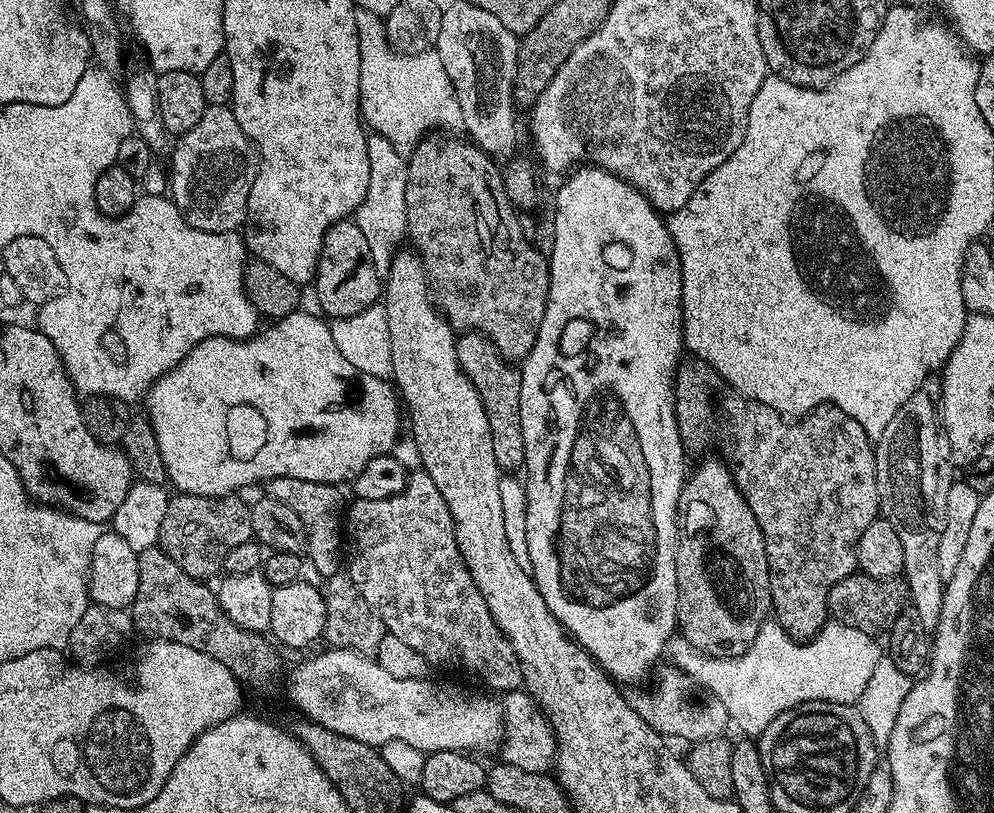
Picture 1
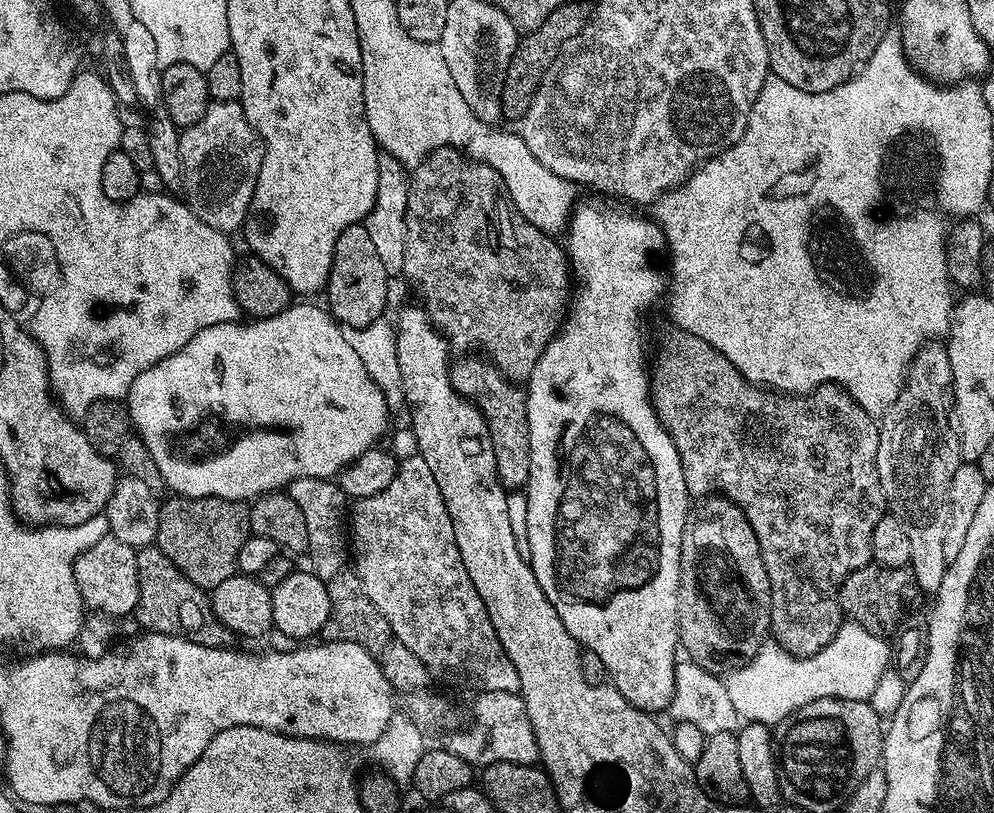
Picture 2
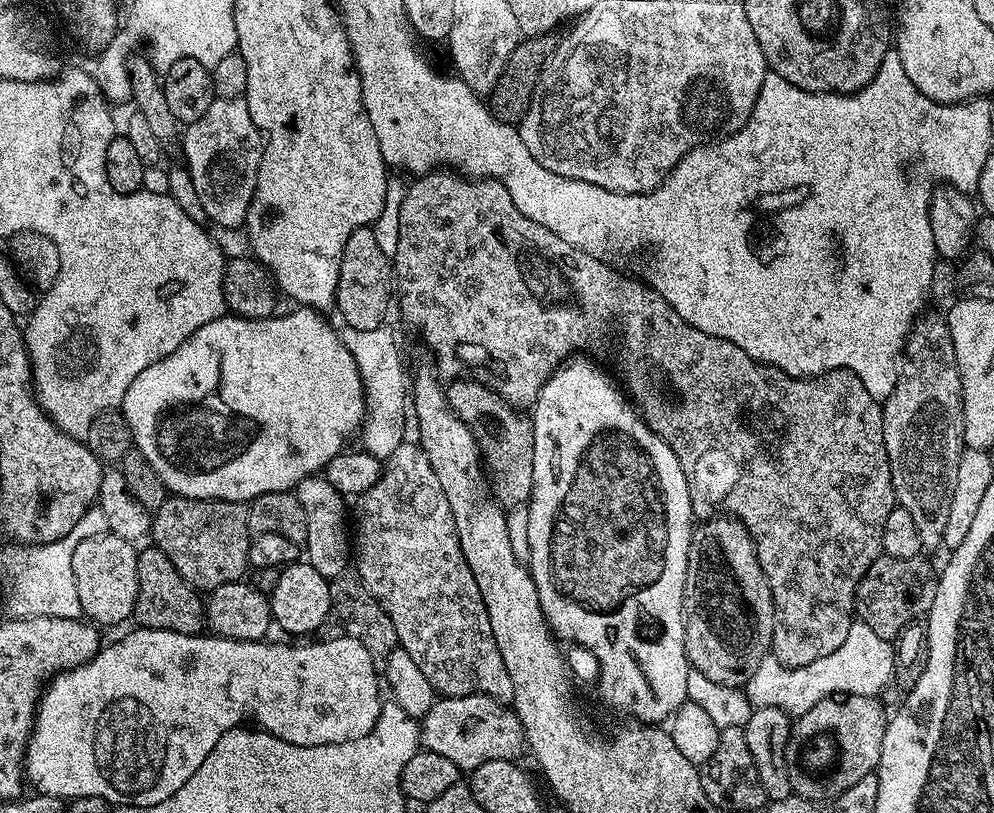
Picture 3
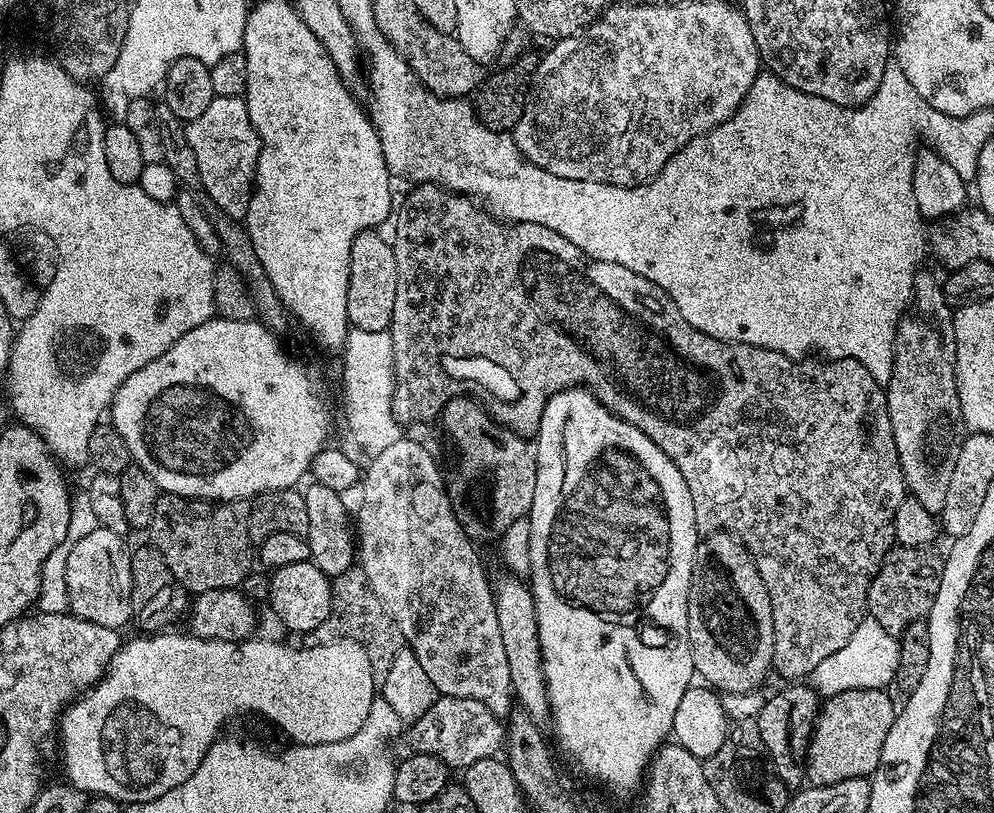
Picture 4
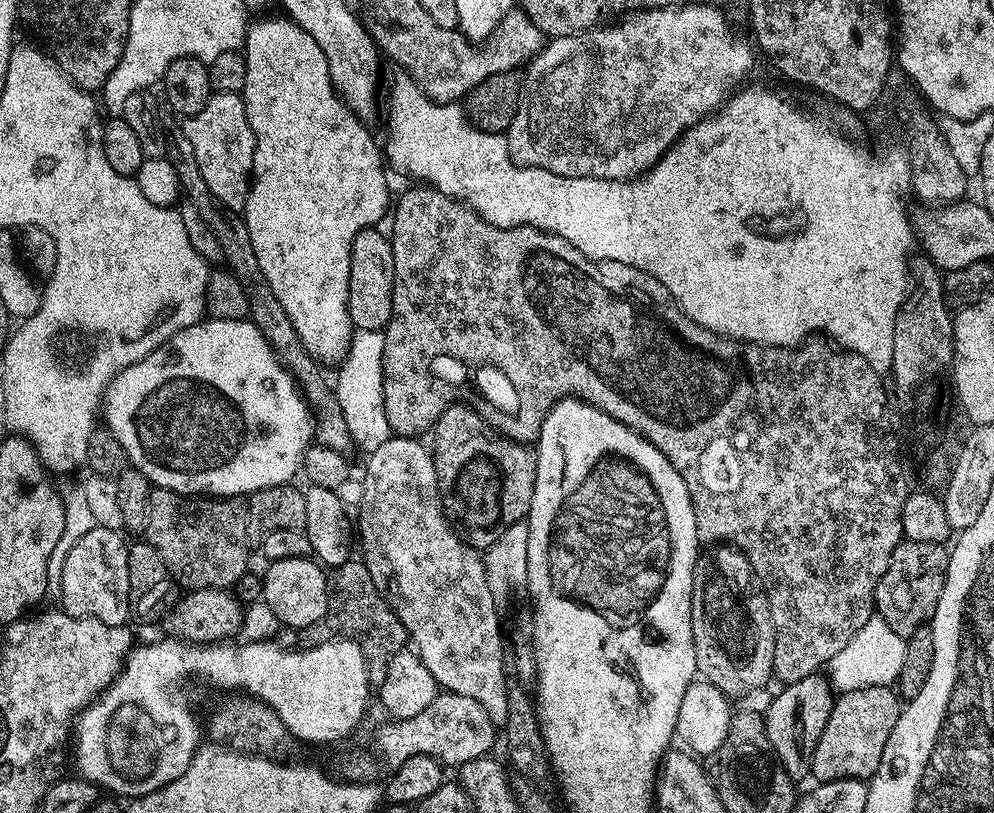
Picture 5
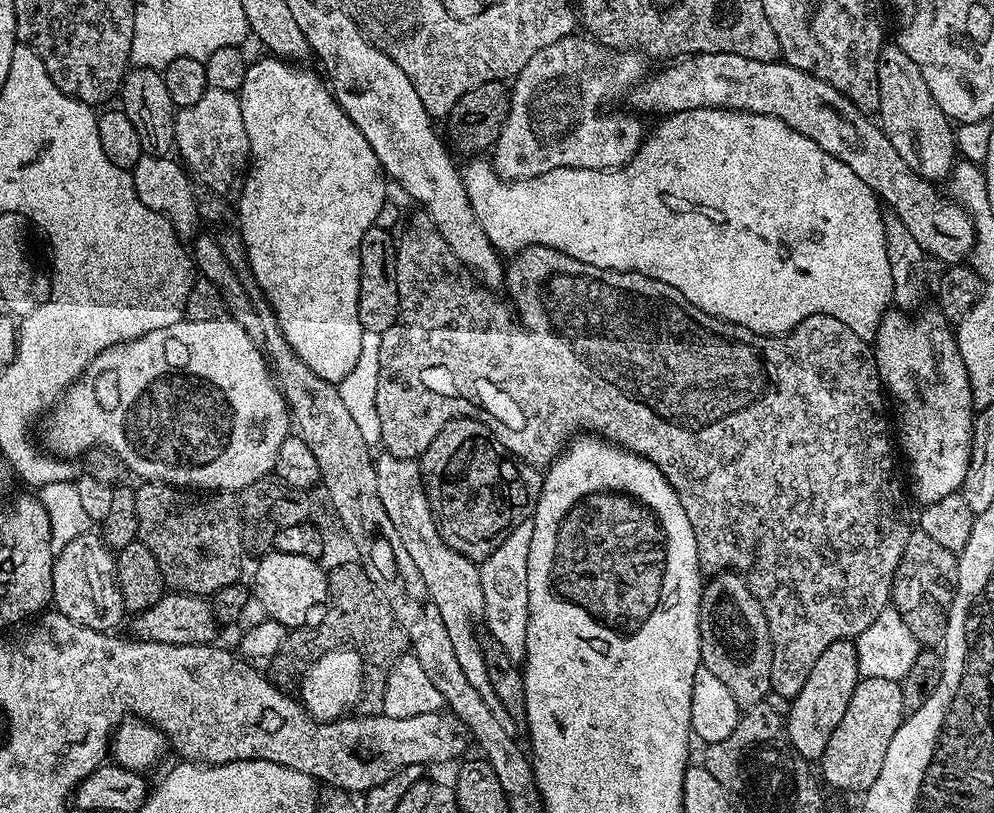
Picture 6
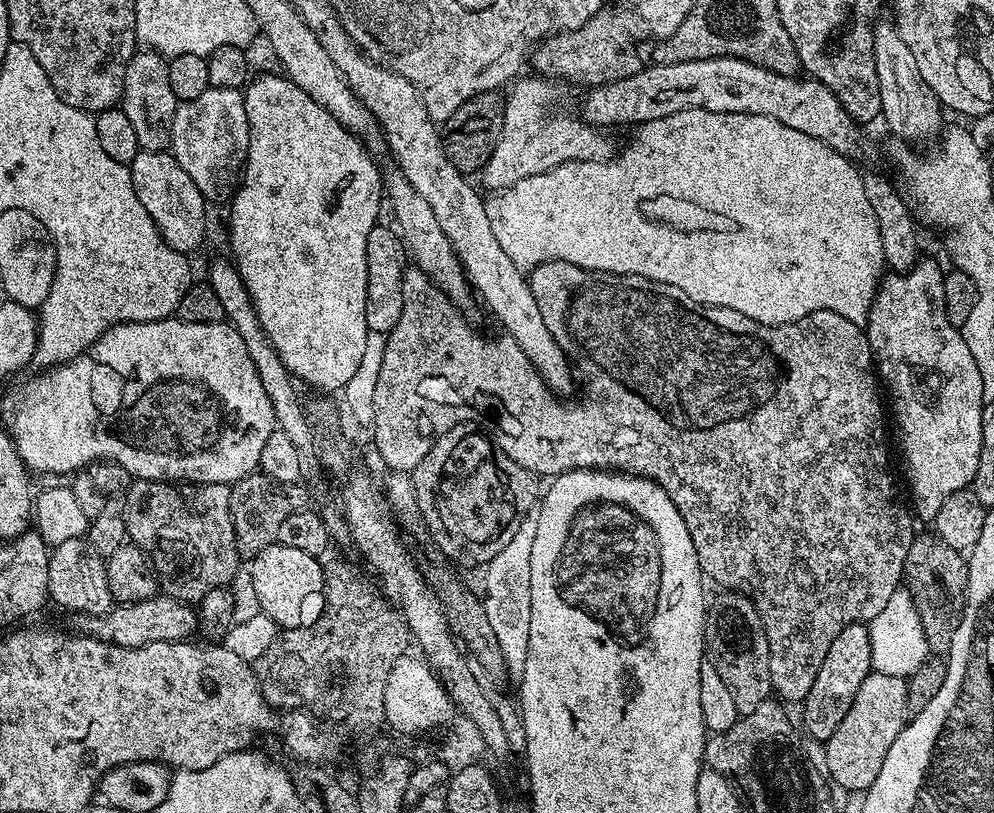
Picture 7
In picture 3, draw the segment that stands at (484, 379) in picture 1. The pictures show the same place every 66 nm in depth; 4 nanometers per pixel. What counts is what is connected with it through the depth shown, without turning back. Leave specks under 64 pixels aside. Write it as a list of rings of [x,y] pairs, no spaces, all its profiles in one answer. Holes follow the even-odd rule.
[[[476,378],[453,379],[451,383],[447,385],[446,388],[446,395],[448,398],[448,408],[450,410],[454,410],[454,414],[456,415],[456,417],[459,418],[459,420],[461,420],[462,422],[466,422],[470,426],[476,426],[476,423],[478,423],[479,420],[483,418],[483,416],[492,416],[492,432],[486,433],[485,436],[481,435],[478,440],[480,446],[480,455],[482,457],[482,464],[483,467],[487,469],[487,471],[490,473],[490,491],[493,497],[495,497],[495,499],[499,501],[499,503],[503,505],[505,509],[511,510],[513,508],[519,508],[521,506],[527,505],[528,501],[531,500],[532,498],[532,479],[534,478],[534,430],[532,429],[532,421],[531,419],[529,419],[527,415],[521,414],[515,408],[511,408],[510,405],[508,405],[508,403],[505,402],[504,399],[502,399],[502,397],[500,397],[500,395],[496,393],[495,390],[487,383],[481,382],[481,384],[479,384],[479,382],[476,380],[479,379]]]

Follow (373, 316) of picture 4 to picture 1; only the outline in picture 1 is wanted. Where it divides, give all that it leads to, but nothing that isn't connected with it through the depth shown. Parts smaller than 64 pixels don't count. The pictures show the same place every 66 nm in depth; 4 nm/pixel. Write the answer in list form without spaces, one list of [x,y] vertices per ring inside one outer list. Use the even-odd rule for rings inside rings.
[[[355,219],[339,220],[326,230],[316,267],[315,288],[316,300],[321,308],[319,311],[332,320],[350,318],[381,299],[382,277],[375,269],[369,243]]]

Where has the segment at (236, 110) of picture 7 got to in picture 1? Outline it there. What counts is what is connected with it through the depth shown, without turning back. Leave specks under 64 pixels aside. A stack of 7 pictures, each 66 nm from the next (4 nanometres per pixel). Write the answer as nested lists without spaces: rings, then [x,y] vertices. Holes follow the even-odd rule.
[[[209,104],[202,119],[175,141],[170,153],[170,199],[186,213],[188,225],[207,232],[235,232],[243,229],[248,218],[250,186],[254,186],[256,169],[260,166],[257,145],[238,126],[228,104]]]

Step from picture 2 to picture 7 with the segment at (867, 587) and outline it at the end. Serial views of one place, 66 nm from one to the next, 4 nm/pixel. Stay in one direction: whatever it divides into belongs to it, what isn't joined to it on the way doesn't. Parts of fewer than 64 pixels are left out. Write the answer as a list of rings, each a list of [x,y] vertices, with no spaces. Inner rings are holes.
[[[935,534],[917,535],[906,554],[904,580],[916,604],[929,653],[947,653],[952,645],[960,614],[964,611],[964,591],[968,585],[968,562],[965,553],[954,550],[954,546],[946,546],[946,542],[942,542]]]

